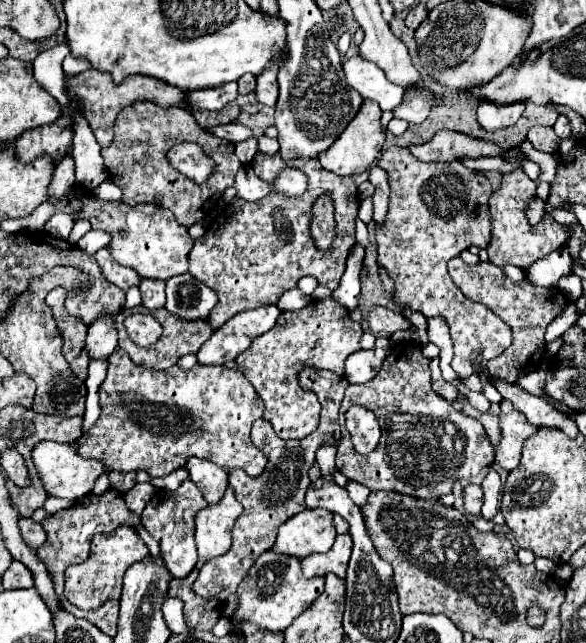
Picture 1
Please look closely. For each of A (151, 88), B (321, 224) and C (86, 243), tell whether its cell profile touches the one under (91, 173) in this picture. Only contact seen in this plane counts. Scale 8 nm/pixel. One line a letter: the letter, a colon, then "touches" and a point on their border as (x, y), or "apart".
A: touches (92, 130)
B: apart
C: apart

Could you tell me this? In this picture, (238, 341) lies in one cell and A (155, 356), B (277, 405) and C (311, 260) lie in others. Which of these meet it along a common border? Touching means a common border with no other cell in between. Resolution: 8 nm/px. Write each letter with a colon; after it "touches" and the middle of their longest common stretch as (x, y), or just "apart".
A: touches (204, 342)
B: touches (257, 337)
C: touches (242, 311)

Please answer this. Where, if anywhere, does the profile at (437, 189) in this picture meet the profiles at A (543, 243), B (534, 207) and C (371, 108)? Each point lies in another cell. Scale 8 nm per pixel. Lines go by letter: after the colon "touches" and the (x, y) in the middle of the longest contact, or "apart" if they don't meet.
A: touches (489, 220)
B: apart
C: touches (379, 156)

